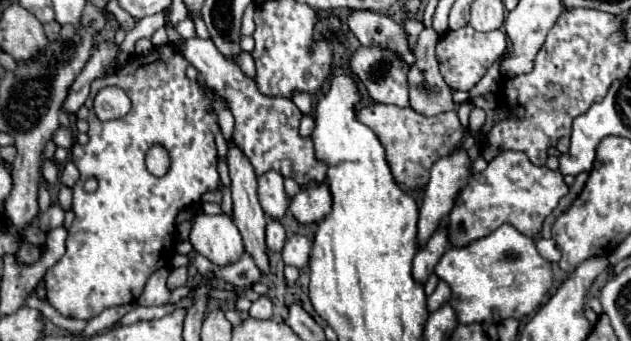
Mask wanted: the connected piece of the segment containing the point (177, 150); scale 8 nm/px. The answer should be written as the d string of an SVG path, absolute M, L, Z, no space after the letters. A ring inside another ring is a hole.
M167 44L167 46L155 48L155 50L151 52L151 56L141 58L139 64L127 64L125 68L119 68L113 76L97 78L97 80L93 82L91 94L89 94L89 98L87 98L87 102L85 102L85 106L87 106L89 112L91 112L89 118L87 118L87 122L89 122L89 132L87 132L87 134L89 134L89 144L85 144L85 146L75 144L75 146L71 148L71 160L73 160L73 164L77 166L77 170L81 172L81 180L73 186L73 202L75 202L73 212L75 212L75 220L73 220L73 224L71 224L71 228L69 228L65 254L63 254L61 260L59 260L55 266L51 266L51 268L47 270L47 274L45 274L47 300L49 300L49 304L51 304L61 316L91 320L91 318L99 316L105 308L135 302L135 300L139 298L139 294L143 292L145 282L149 280L149 276L151 276L157 268L167 266L169 260L171 260L171 256L173 256L173 254L171 254L171 248L173 248L173 244L175 244L175 216L177 216L177 212L179 212L181 208L187 208L187 206L191 206L191 204L197 204L205 192L215 192L215 190L219 190L221 180L219 180L219 174L217 174L217 148L215 148L215 134L219 132L219 126L217 126L217 122L215 122L215 114L209 114L209 108L211 108L209 96L201 90L201 86L199 86L195 80L189 80L189 78L185 76L185 68L187 68L187 60L183 58L183 54L181 54L179 50L175 50L171 44ZM105 86L117 86L117 88L125 90L127 96L131 96L131 98L129 98L129 100L131 100L131 110L129 110L127 116L123 116L123 118L119 118L119 120L107 120L107 122L101 122L101 120L97 118L97 114L93 112L93 98L95 98L97 92L99 92L101 88L105 88ZM153 144L165 146L165 148L169 150L169 156L171 156L171 168L169 168L169 172L167 172L163 178L151 176L151 174L147 172L147 168L145 168L145 152L147 152L147 148L151 148ZM87 178L95 178L95 180L99 182L99 188L95 190L95 194L87 194L87 192L83 190L83 184L85 184Z

